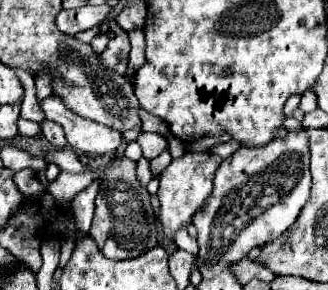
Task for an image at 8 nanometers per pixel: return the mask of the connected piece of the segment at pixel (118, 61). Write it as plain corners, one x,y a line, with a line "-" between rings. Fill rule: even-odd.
109,20
109,26
115,32
115,38
111,38
111,42
107,44
107,50
101,54
101,62
105,62
107,68
113,68
115,72
125,74
127,62
129,62
129,50
131,50
127,32
123,32
115,24
115,20

